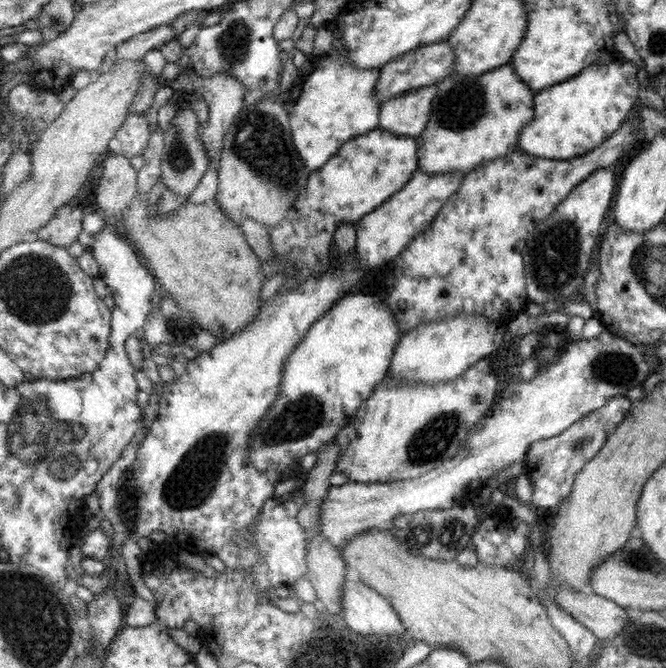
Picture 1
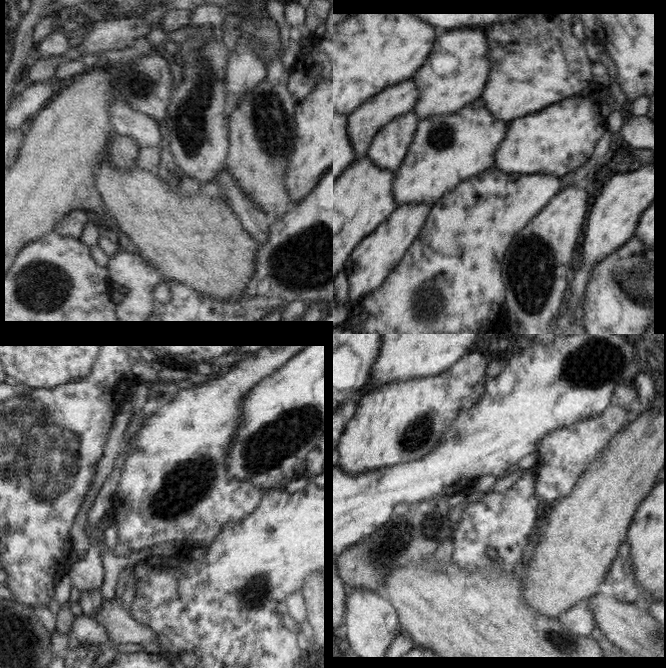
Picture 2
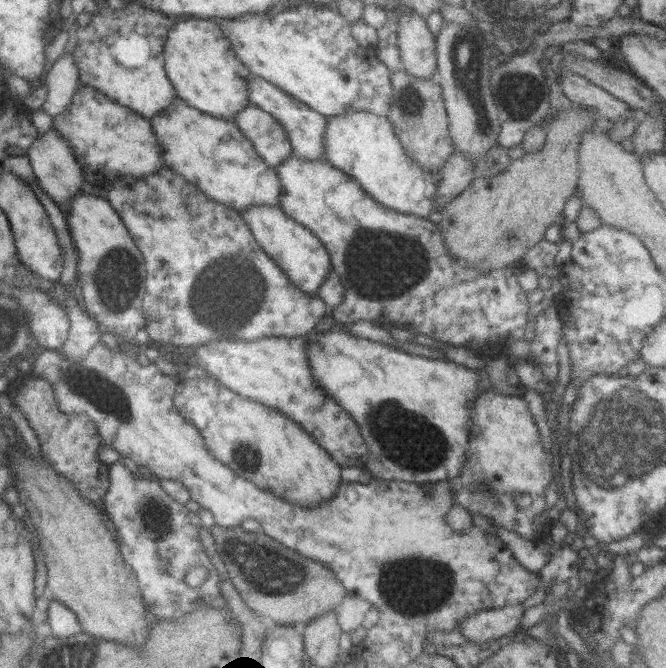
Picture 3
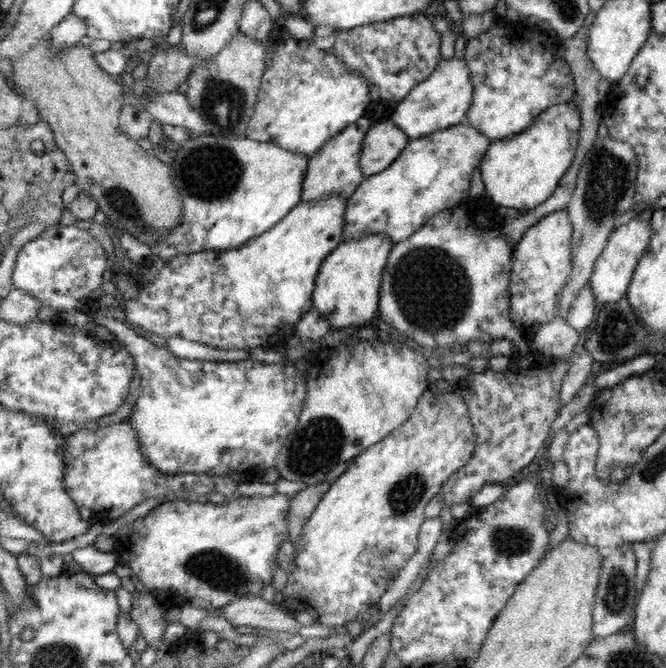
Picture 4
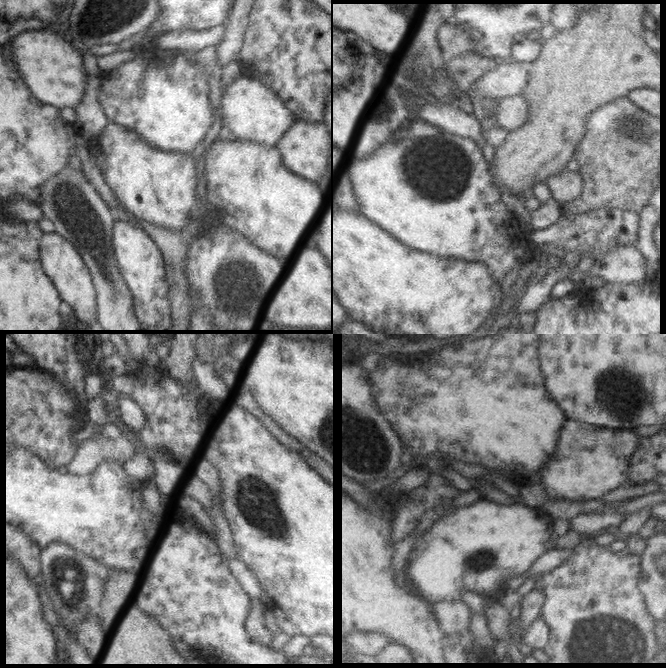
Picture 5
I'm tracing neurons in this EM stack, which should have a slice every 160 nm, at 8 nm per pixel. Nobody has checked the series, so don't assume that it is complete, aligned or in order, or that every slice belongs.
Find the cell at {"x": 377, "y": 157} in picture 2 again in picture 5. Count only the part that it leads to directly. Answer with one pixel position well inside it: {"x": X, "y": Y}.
{"x": 305, "y": 148}

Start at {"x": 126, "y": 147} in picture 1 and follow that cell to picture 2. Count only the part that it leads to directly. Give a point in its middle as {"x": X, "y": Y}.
{"x": 148, "y": 133}

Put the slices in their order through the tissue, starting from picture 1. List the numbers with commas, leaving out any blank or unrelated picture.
1, 2, 3, 4, 5

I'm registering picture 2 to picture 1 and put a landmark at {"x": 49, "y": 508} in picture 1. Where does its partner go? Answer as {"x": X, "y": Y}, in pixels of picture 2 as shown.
{"x": 35, "y": 529}

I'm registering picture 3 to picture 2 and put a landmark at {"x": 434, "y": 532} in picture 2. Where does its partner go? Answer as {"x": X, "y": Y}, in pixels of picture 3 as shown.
{"x": 219, "y": 546}

